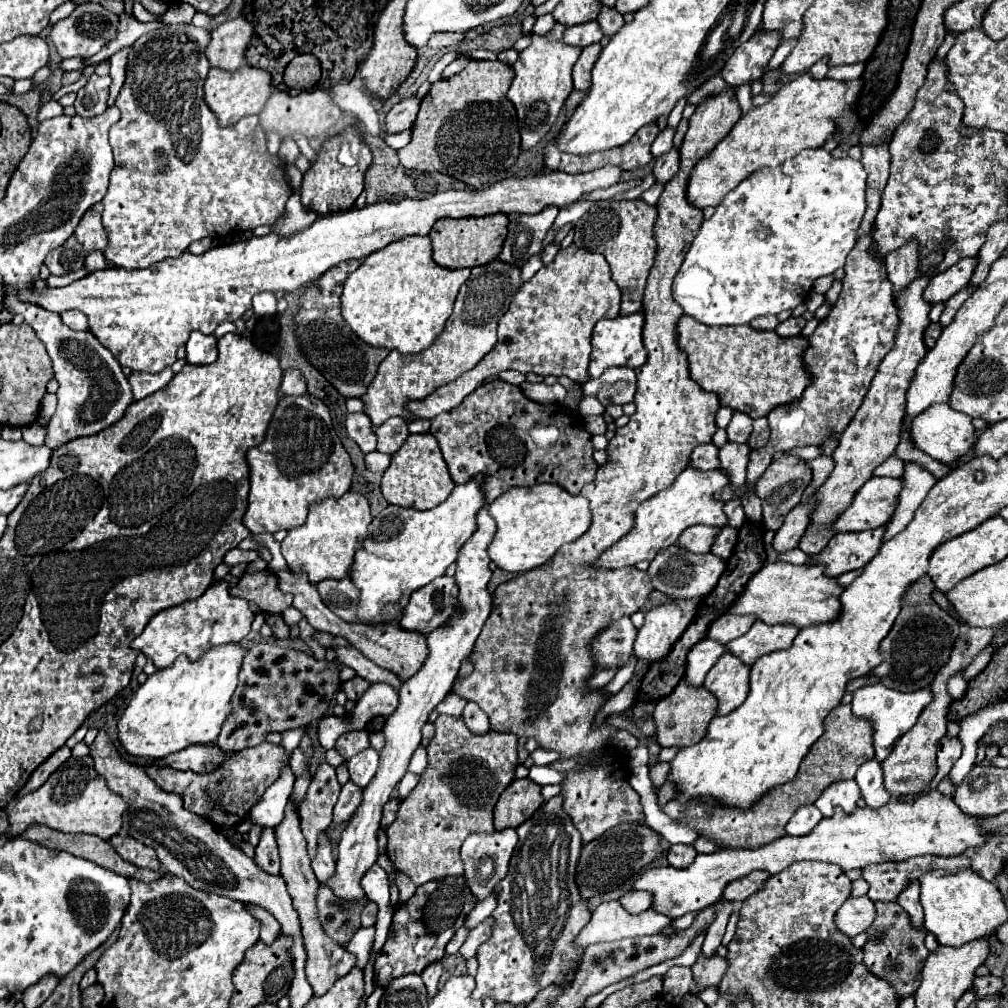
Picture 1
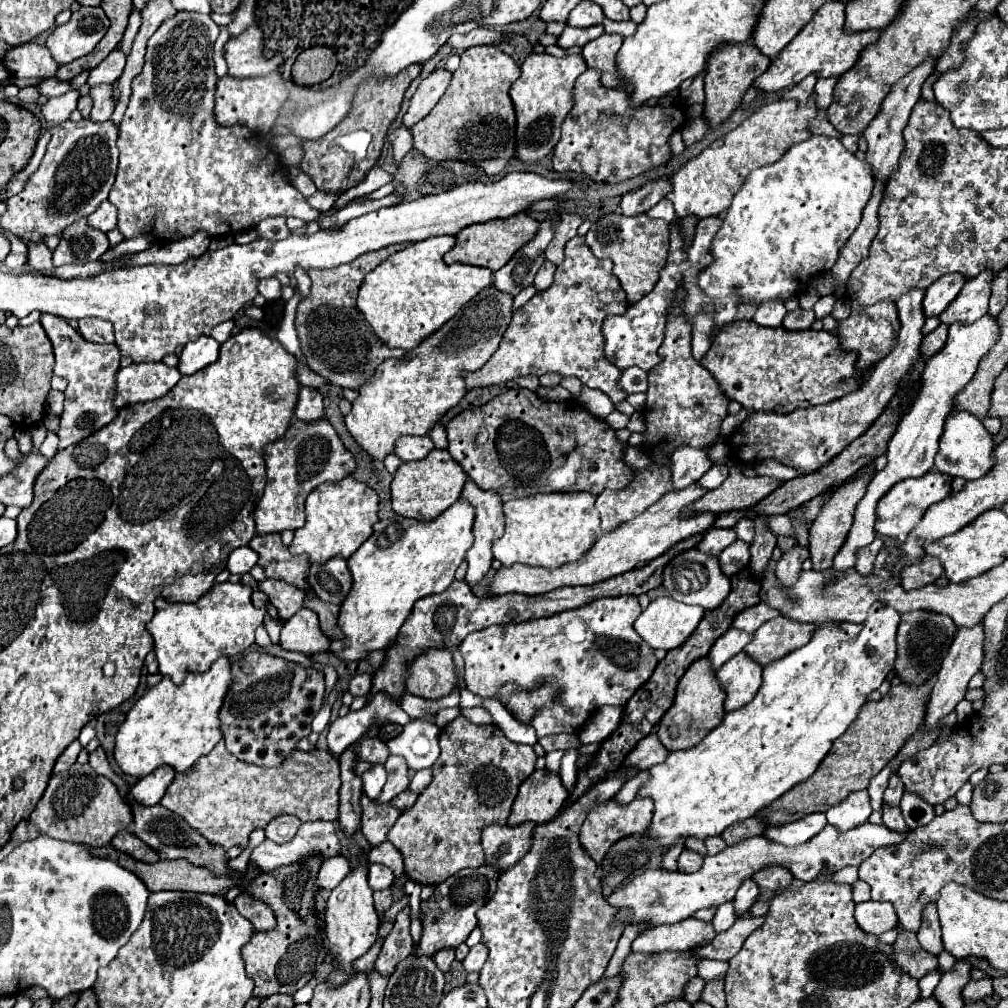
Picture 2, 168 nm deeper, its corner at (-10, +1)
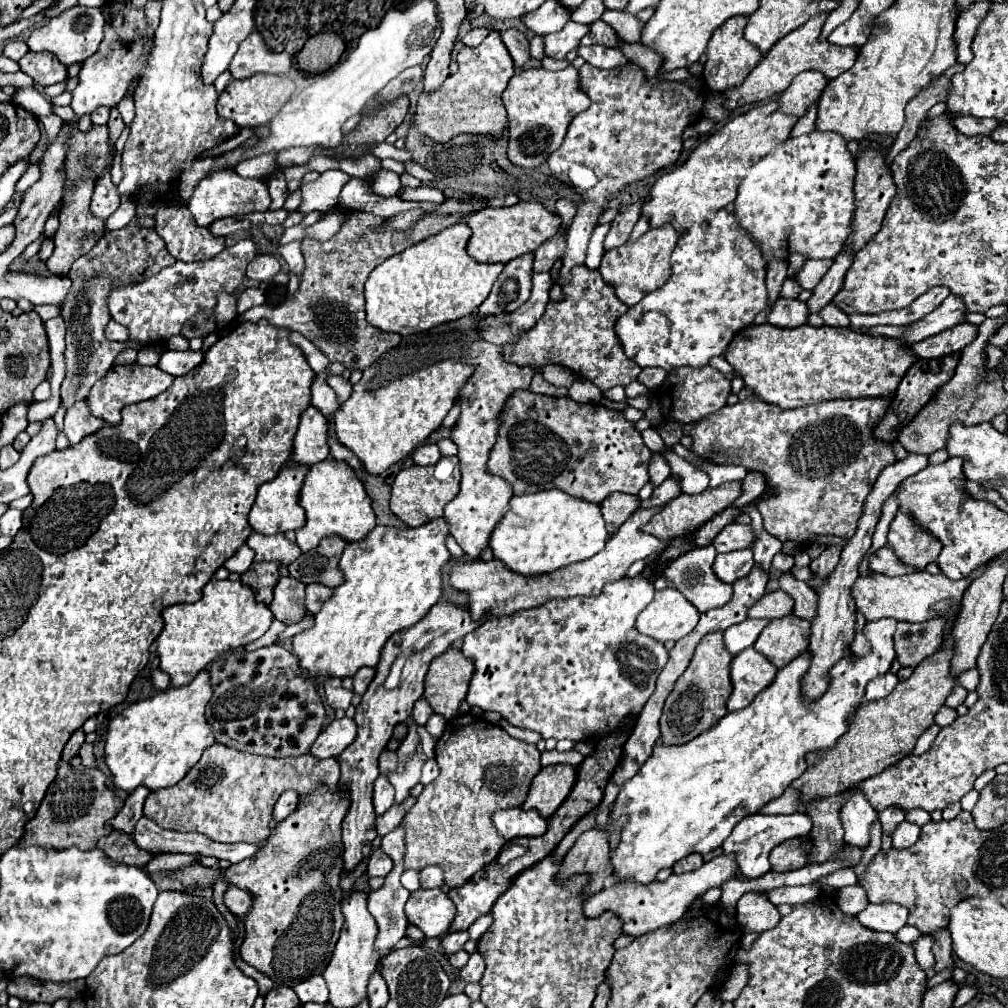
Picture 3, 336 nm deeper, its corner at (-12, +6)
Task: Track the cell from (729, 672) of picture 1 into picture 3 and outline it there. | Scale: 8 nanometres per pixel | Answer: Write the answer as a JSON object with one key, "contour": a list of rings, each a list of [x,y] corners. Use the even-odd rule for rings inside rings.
{"contour":[[[754,648],[742,650],[730,662],[732,668],[732,694],[728,698],[728,710],[746,708],[758,692],[762,692],[776,676],[778,668],[768,662],[766,656],[756,652]]]}

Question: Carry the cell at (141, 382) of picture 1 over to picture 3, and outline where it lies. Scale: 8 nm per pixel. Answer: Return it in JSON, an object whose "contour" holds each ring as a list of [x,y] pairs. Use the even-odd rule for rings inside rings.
{"contour":[[[128,364],[128,366],[112,366],[98,384],[88,394],[88,406],[94,412],[94,416],[106,420],[108,424],[118,424],[120,422],[120,410],[128,404],[142,402],[156,398],[158,394],[166,392],[174,382],[174,376],[162,372],[158,366],[140,366],[140,364]]]}

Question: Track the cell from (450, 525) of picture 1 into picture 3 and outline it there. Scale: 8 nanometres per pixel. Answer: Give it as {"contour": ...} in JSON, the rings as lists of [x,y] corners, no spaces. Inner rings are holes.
{"contour":[[[436,518],[418,528],[396,528],[396,526],[376,526],[366,540],[350,542],[340,558],[340,568],[344,572],[344,584],[338,586],[332,598],[314,614],[314,626],[294,636],[294,654],[300,666],[314,676],[316,684],[322,686],[326,676],[354,676],[362,666],[376,666],[380,650],[386,640],[404,628],[416,624],[442,596],[442,568],[450,560],[446,548],[446,538],[450,536],[450,524],[444,518]]]}

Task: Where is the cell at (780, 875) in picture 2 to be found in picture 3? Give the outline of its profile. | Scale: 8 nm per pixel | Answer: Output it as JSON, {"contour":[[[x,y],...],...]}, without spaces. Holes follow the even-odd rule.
{"contour":[[[788,840],[788,842],[778,844],[770,852],[770,864],[772,864],[774,872],[790,872],[790,870],[804,868],[806,856],[802,856],[802,852],[798,852],[798,844],[794,844],[794,840]]]}

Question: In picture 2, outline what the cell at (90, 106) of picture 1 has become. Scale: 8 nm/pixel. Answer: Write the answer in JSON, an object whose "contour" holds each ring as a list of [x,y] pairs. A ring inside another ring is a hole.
{"contour":[[[96,85],[90,89],[90,97],[94,101],[94,107],[92,107],[92,113],[90,113],[90,119],[92,121],[108,121],[112,111],[114,111],[114,101],[112,101],[112,85]]]}

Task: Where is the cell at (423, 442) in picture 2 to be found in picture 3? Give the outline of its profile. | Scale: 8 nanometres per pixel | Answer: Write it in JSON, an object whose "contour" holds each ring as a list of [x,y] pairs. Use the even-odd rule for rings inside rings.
{"contour":[[[422,444],[422,446],[418,446],[418,448],[414,450],[414,454],[412,454],[414,464],[420,464],[420,466],[432,466],[432,464],[436,464],[440,458],[442,458],[442,454],[440,454],[440,450],[438,450],[436,444]]]}

